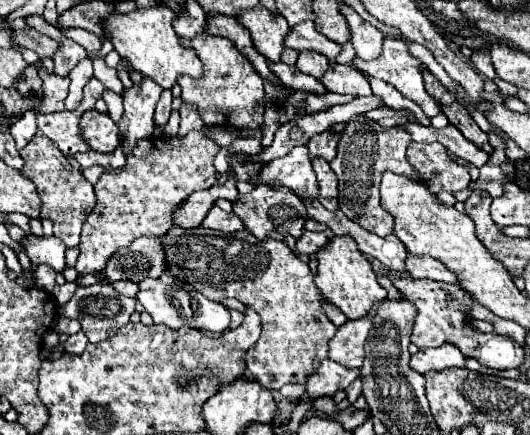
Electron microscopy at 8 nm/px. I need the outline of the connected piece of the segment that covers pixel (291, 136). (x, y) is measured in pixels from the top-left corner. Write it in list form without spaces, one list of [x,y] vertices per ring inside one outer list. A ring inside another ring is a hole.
[[[372,94],[372,96],[366,96],[366,98],[356,98],[356,100],[348,102],[348,104],[332,106],[332,108],[328,108],[328,110],[320,110],[320,112],[308,114],[306,118],[298,118],[298,120],[294,120],[294,122],[286,122],[286,124],[282,124],[280,130],[278,130],[276,136],[274,136],[272,146],[270,146],[270,148],[262,148],[262,152],[258,152],[256,156],[246,156],[246,154],[232,154],[232,156],[238,158],[238,160],[260,160],[260,162],[270,162],[270,160],[276,160],[276,158],[286,156],[294,146],[302,146],[302,144],[306,144],[312,136],[316,136],[316,134],[328,130],[332,124],[344,124],[344,122],[348,122],[352,116],[366,114],[368,110],[382,108],[382,106],[384,106],[384,100],[378,98],[378,96],[374,96],[374,94]]]

